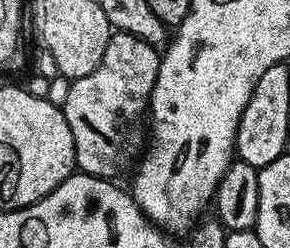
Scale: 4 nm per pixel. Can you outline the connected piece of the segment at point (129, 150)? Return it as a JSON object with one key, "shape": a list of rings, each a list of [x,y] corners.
{"shape":[[[116,32],[106,44],[106,52],[102,52],[98,68],[94,68],[90,76],[71,79],[66,104],[62,109],[66,124],[70,124],[70,136],[74,136],[74,152],[79,173],[116,180],[119,179],[119,174],[127,175],[130,168],[137,165],[146,149],[146,134],[145,131],[143,134],[142,131],[136,130],[136,125],[139,124],[140,117],[148,114],[148,101],[154,92],[154,80],[158,80],[160,56],[161,51],[146,40]]]}

